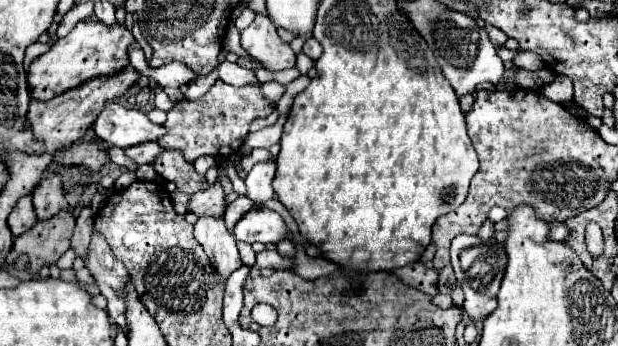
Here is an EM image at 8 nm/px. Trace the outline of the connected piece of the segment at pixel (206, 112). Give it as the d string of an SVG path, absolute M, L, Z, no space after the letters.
M217 80L205 96L197 100L181 100L167 112L167 136L161 136L159 144L165 150L181 150L187 162L195 162L205 154L227 158L239 152L237 136L245 136L255 118L265 118L271 112L273 106L261 94L261 86L235 88Z

